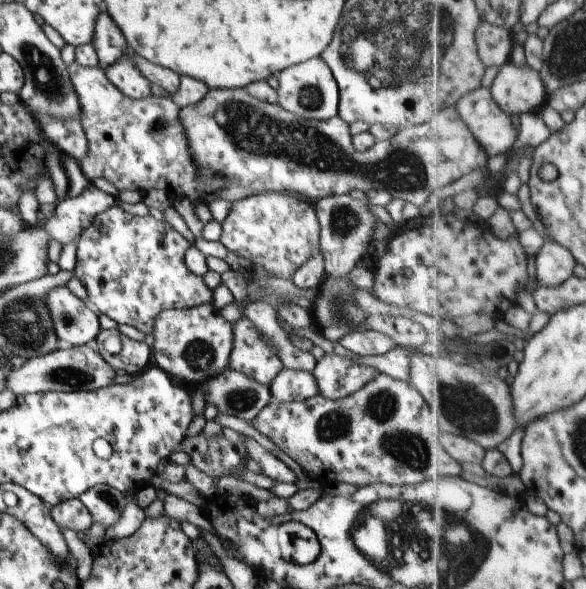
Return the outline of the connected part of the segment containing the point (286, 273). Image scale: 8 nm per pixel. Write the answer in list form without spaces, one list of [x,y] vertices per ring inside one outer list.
[[[269,191],[233,202],[232,210],[221,223],[219,241],[229,251],[260,265],[274,277],[291,278],[300,266],[319,254],[320,228],[313,202]]]

